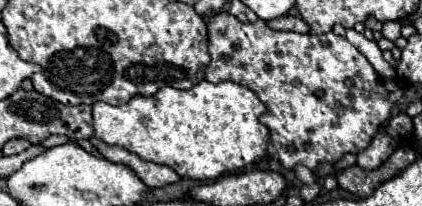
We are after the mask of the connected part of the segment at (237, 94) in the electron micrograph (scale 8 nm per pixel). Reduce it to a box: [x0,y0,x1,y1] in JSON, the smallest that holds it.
[92,81,270,181]

